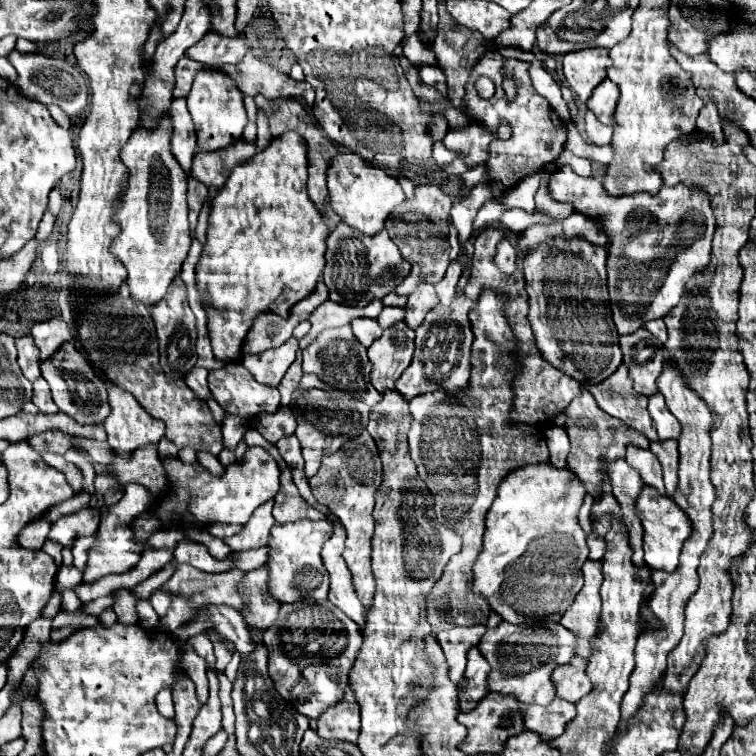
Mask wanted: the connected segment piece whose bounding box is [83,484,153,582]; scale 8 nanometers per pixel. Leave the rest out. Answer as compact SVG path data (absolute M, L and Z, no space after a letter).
M127 484L123 498L115 506L109 506L103 510L99 532L97 532L97 542L89 548L89 558L85 564L83 582L93 582L93 580L99 580L107 574L123 574L135 566L135 562L145 548L142 544L135 542L131 524L135 518L141 516L141 512L147 512L151 504L153 504L153 496L147 488L143 488L139 484Z

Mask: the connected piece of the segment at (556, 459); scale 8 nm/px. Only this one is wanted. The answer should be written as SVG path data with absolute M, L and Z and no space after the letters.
M549 426L545 430L545 438L547 438L549 452L551 452L551 464L555 468L565 468L565 458L569 454L567 432L563 432L563 428L559 426Z

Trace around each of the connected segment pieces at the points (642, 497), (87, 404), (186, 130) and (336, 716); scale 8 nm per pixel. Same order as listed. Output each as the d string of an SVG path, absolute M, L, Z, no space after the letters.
M643 486L635 506L641 518L641 526L643 526L643 550L645 550L643 560L647 562L651 570L673 572L673 568L679 564L681 544L691 534L691 522L687 520L687 514L683 514L683 510L675 504L671 496L659 494L651 486Z
M75 342L63 344L63 348L47 360L47 364L41 364L41 374L51 386L51 394L55 404L61 412L71 416L79 424L103 424L109 416L111 408L107 402L107 388L105 382L99 380L99 376L89 366L87 358L81 354L81 350L75 346Z
M175 98L171 104L171 154L181 164L185 174L191 174L191 160L195 154L195 128L191 124L191 114L183 98Z
M345 690L345 696L335 706L327 708L317 718L317 734L329 740L347 740L355 742L359 736L359 704L351 690Z

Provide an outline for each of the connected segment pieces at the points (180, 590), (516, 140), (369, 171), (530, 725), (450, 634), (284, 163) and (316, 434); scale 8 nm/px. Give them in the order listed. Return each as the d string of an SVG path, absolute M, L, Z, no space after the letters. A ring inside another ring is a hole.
M179 564L179 568L173 572L173 576L161 586L161 590L169 592L173 596L167 616L163 620L163 628L167 632L173 632L181 624L189 622L195 616L195 610L203 604L227 604L233 608L245 608L245 604L237 592L237 582L241 578L243 578L243 572L239 572L239 570L231 570L231 572L223 572L223 574L207 574L189 564Z
M487 52L487 54L483 54L475 62L465 88L467 88L467 94L463 98L463 104L465 104L463 112L467 114L467 118L473 124L479 124L485 132L495 132L495 128L499 126L499 120L507 120L513 126L513 136L509 140L497 140L497 138L491 140L491 144L489 144L489 158L485 162L487 172L489 172L489 184L491 184L491 190L495 192L493 198L501 200L503 192L511 190L525 176L541 172L545 168L545 164L549 164L549 162L553 162L553 160L557 160L561 156L565 140L567 140L567 126L555 114L555 110L551 108L551 104L547 102L547 98L539 96L533 90L531 78L529 78L529 64L523 62L523 60L505 58L505 56ZM505 74L509 74L509 76L515 78L515 90L517 90L517 94L515 94L513 100L507 98L507 94L505 94L505 90L501 86L501 80L503 80ZM479 76L489 76L495 82L497 92L495 92L493 98L483 100L483 98L477 96L475 80Z
M341 152L329 162L327 190L329 190L329 204L343 218L343 222L347 222L351 228L367 236L381 232L389 212L405 200L401 184L395 176L389 176L383 168L371 166L355 152Z
M555 698L549 706L523 706L523 726L539 734L543 742L549 742L565 732L567 722L575 716L575 706Z
M451 624L443 632L437 634L439 644L441 644L441 648L443 648L445 656L447 656L447 662L449 662L449 676L451 676L451 680L459 682L463 678L467 650L479 644L479 640L483 638L485 630L487 630L485 626L463 628L463 626Z
M287 132L281 138L275 138L265 150L257 152L247 164L233 168L227 184L219 188L211 200L207 244L203 246L201 260L195 268L195 280L201 288L205 306L219 312L219 316L209 316L207 320L209 340L217 360L231 362L241 356L241 344L259 314L273 312L277 316L289 316L291 306L315 290L325 268L327 226L325 218L311 206L305 182L307 146L295 132Z
M299 386L293 392L291 398L291 410L297 418L297 430L295 436L301 442L303 448L303 458L305 458L305 474L307 478L315 476L321 464L321 458L327 454L337 452L349 438L357 438L359 436L359 414L363 408L363 428L367 428L367 414L369 408L355 400L355 396L347 396L347 392L335 392L335 388L305 388ZM333 450L333 452L329 452Z

